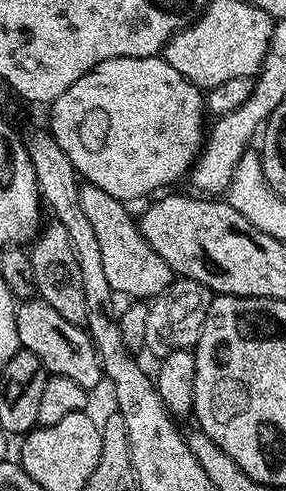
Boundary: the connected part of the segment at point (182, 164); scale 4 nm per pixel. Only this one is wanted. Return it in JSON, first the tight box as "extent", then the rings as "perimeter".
{"extent":[49,55,205,201],"perimeter":[[[150,55],[140,59],[137,57],[117,57],[109,61],[101,61],[101,65],[89,69],[89,73],[85,73],[85,77],[73,81],[73,85],[69,85],[69,89],[65,89],[65,93],[61,93],[61,97],[57,97],[54,103],[50,104],[49,111],[51,111],[50,133],[57,141],[57,145],[61,145],[61,149],[67,154],[72,165],[75,166],[76,172],[90,186],[105,189],[105,193],[109,193],[109,197],[117,197],[124,201],[139,199],[142,195],[153,194],[154,191],[160,190],[159,192],[162,192],[167,189],[162,189],[162,187],[177,182],[182,175],[184,178],[195,166],[195,161],[199,157],[199,152],[203,150],[205,142],[205,123],[203,127],[203,115],[205,116],[204,92],[185,77],[181,77],[181,73],[177,73],[177,69],[173,69],[173,65],[169,65],[166,59],[159,55]]]}

